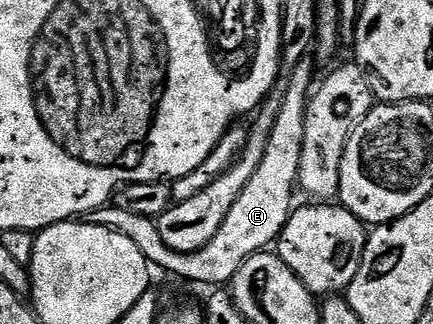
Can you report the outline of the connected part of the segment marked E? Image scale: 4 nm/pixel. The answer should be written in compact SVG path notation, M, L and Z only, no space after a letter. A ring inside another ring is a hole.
M306 56L301 63L288 73L290 78L285 86L283 104L271 130L269 143L263 152L263 160L259 160L259 168L255 168L255 176L244 186L238 200L232 205L226 220L201 250L180 251L171 248L159 236L156 221L147 215L136 215L126 209L106 204L84 215L83 221L92 226L107 228L111 232L119 232L119 236L127 236L135 248L143 252L154 267L167 273L179 276L199 284L210 286L228 285L235 272L242 267L252 255L266 251L279 237L293 211L293 190L296 191L299 176L299 160L303 156L303 136L305 135L305 117L309 108L311 91L314 89L312 57ZM270 244L270 246L268 246Z

